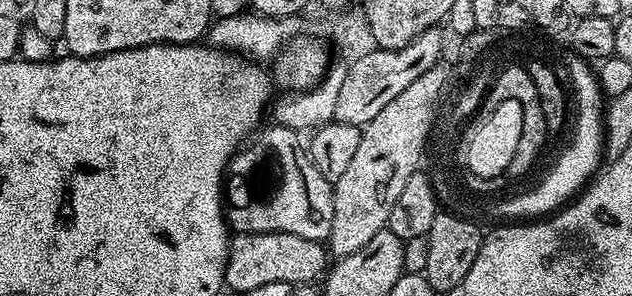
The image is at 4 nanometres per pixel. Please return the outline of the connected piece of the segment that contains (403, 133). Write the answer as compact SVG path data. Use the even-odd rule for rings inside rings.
M439 64L428 69L364 126L351 164L333 184L333 223L328 249L335 258L350 256L372 241L376 233L387 228L392 206L400 197L408 181L408 173L416 163L442 79L444 73Z

